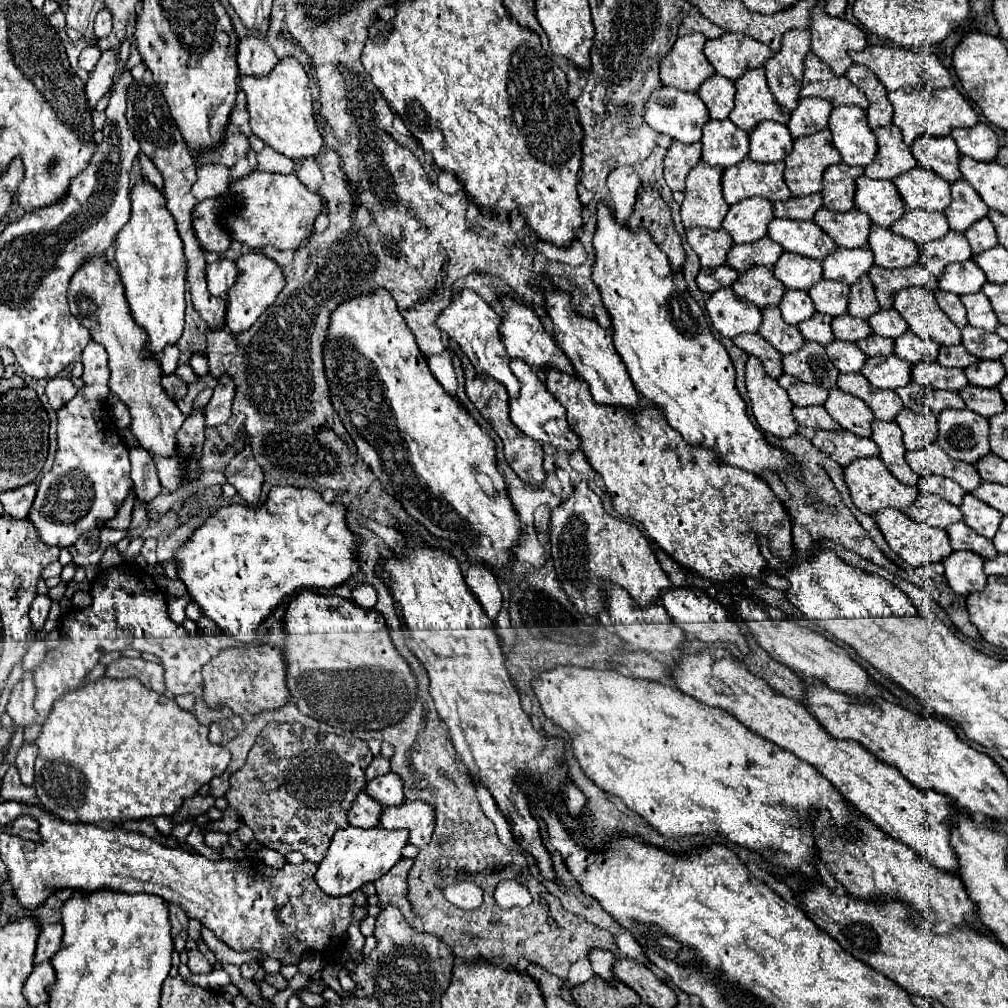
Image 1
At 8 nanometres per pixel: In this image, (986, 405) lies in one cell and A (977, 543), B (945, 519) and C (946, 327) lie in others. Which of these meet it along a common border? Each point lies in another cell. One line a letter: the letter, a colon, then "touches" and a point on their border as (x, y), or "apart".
A: apart
B: apart
C: apart

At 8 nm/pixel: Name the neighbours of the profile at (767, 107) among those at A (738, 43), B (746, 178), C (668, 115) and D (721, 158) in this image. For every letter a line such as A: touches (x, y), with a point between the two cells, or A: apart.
A: touches (748, 71)
B: apart
C: apart
D: touches (738, 126)

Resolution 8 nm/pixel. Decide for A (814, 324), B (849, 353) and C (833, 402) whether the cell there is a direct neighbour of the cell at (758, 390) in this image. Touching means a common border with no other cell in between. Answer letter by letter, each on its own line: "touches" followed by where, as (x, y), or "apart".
A: apart
B: apart
C: apart

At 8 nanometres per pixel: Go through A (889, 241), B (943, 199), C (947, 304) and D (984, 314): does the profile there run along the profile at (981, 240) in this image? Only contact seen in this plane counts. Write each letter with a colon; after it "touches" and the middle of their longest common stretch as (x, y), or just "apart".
A: apart
B: apart
C: apart
D: apart

